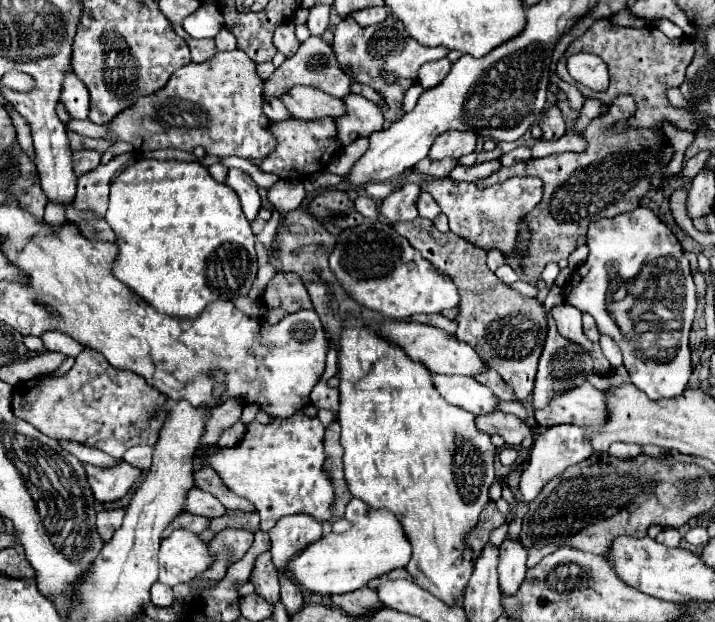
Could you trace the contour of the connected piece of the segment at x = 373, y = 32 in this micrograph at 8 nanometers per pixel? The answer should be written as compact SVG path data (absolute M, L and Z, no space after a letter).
M392 14L388 16L388 20L384 20L384 24L374 24L368 28L360 28L350 16L342 18L342 22L334 28L332 46L340 66L350 66L356 82L368 84L374 90L382 92L390 108L402 108L404 92L418 82L418 70L422 64L440 60L450 52L444 46L428 48L418 44L416 40L412 40L412 36L408 36L404 24L400 24L400 20L396 20Z

